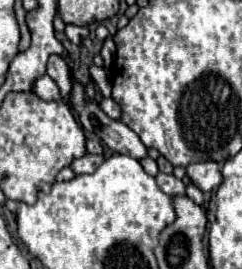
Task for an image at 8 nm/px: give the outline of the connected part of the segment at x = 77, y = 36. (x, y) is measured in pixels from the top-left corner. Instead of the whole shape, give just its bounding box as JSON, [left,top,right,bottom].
[64,25,88,45]

